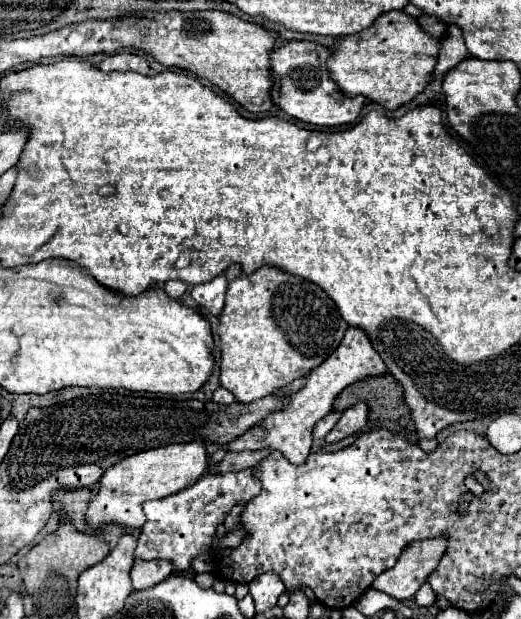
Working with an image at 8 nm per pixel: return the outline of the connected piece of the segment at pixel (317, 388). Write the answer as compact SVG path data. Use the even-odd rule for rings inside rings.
M350 326L346 330L346 336L342 338L342 344L334 350L332 356L328 356L318 368L314 368L306 376L306 384L290 396L290 400L276 412L272 412L264 422L256 424L254 428L246 430L242 436L230 440L228 450L242 452L242 450L280 450L290 462L302 464L312 448L312 428L314 424L326 416L332 406L336 396L350 384L366 378L366 376L378 376L380 372L386 372L386 364L380 358L380 354L374 350L370 344L368 334L362 328Z

